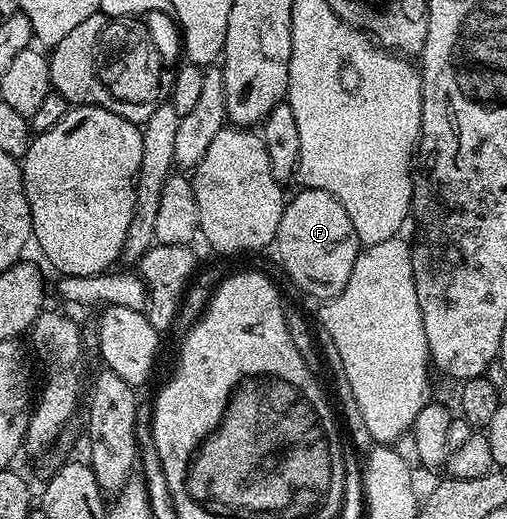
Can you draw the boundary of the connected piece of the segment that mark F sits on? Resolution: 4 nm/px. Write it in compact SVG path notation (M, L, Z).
M320 189L300 190L283 206L274 244L279 245L279 261L297 288L304 289L311 297L330 299L345 291L345 283L349 283L349 274L361 248L357 231L353 231L345 207L333 195Z

